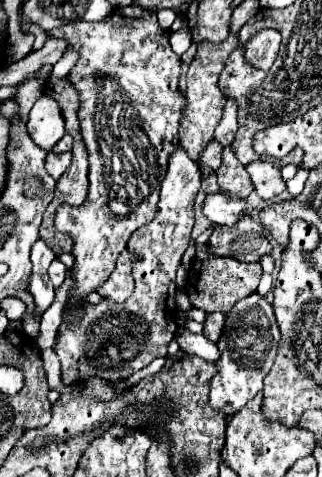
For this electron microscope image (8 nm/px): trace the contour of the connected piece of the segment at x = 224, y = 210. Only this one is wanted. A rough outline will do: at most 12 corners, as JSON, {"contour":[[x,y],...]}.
{"contour":[[218,192],[202,210],[212,224],[234,226],[250,210],[248,200]]}

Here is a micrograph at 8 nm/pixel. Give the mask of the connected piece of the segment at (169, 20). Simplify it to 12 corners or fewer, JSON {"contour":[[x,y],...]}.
{"contour":[[173,9],[157,13],[158,23],[169,30],[177,15]]}

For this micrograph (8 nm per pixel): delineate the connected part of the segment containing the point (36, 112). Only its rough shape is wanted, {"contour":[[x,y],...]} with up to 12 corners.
{"contour":[[40,96],[26,128],[50,152],[66,134],[58,102]]}

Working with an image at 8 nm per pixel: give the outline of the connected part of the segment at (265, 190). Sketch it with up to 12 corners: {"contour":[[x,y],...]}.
{"contour":[[252,162],[248,174],[260,198],[286,190],[280,166]]}

